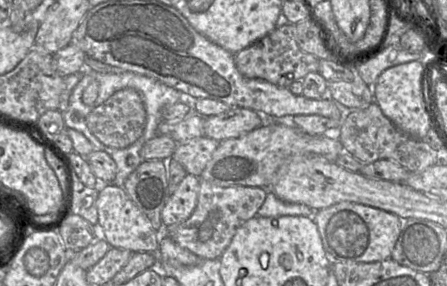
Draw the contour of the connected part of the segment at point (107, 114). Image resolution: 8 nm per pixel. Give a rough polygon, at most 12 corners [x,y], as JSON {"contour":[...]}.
{"contour":[[124,88],[86,123],[101,143],[123,149],[142,136],[142,95]]}

